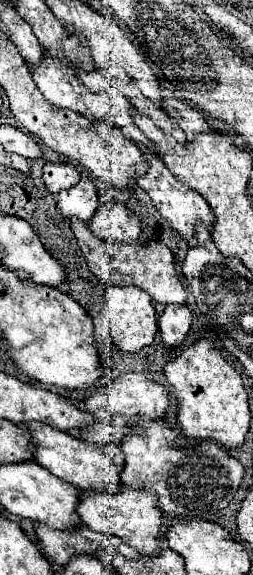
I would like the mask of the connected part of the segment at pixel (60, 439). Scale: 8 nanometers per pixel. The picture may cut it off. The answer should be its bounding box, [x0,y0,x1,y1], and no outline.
[25,422,125,494]

